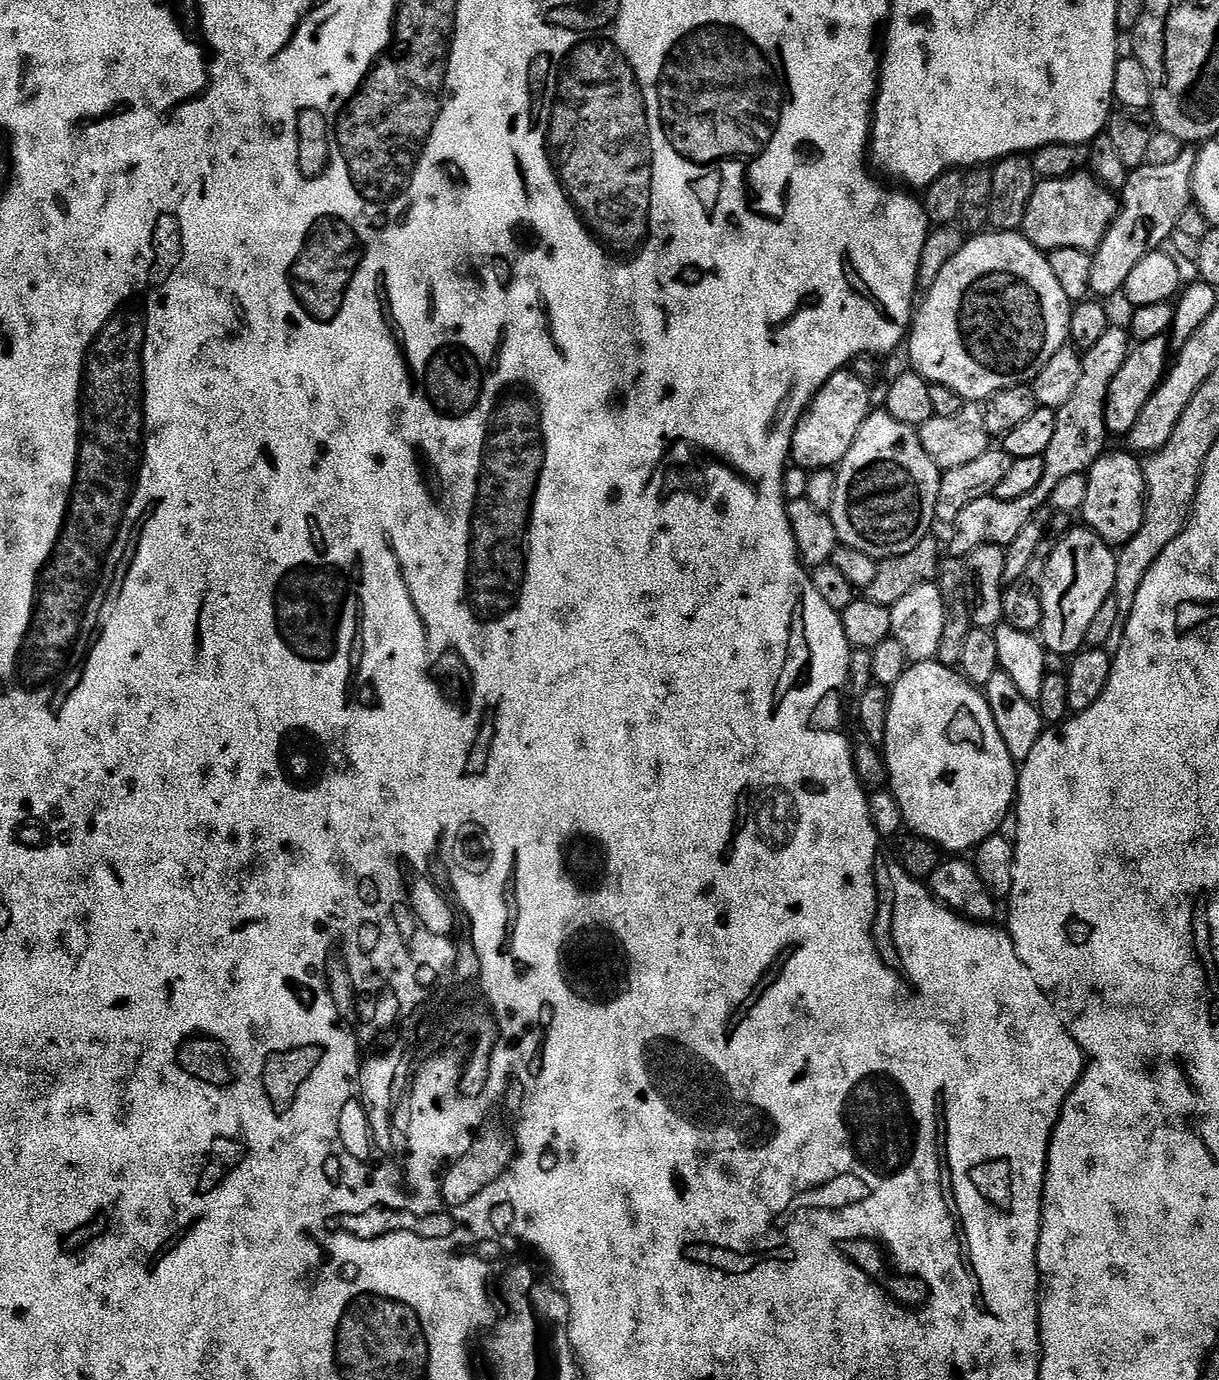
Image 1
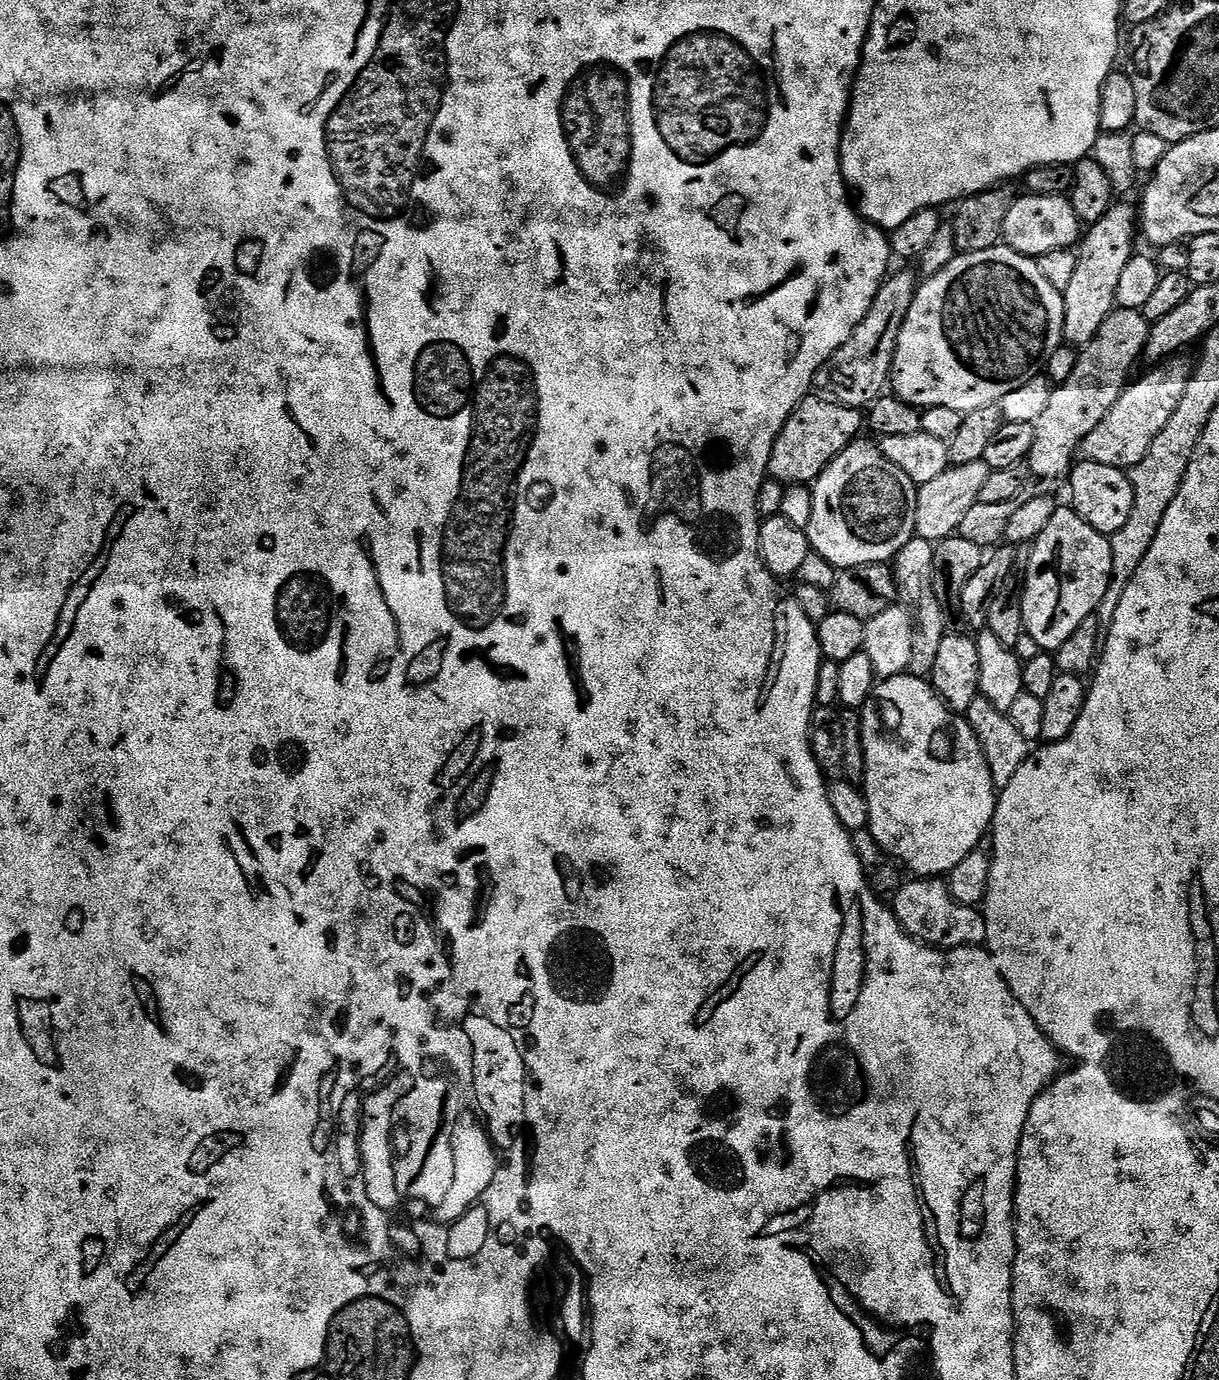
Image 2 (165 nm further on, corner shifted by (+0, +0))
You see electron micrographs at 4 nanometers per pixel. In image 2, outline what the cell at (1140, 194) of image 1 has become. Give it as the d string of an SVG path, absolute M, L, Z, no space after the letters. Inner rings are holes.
M1113 203L1105 216L1083 233L1078 248L1076 269L1070 286L1066 286L1064 297L1065 345L1083 346L1096 337L1105 318L1117 307L1118 281L1126 262L1134 254L1132 243L1138 240L1138 212L1128 204Z

